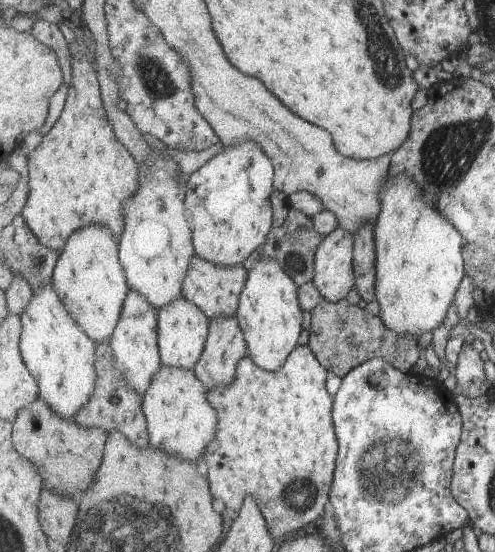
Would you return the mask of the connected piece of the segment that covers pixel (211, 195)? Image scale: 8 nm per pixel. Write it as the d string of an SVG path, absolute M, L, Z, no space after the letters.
M248 140L232 147L224 147L213 158L188 177L185 206L193 223L195 252L198 257L219 266L235 266L246 261L260 245L265 245L274 225L272 193L275 190L275 164L263 147Z

